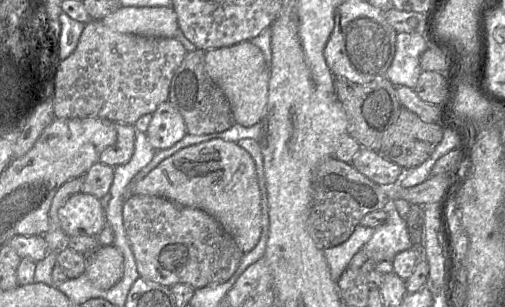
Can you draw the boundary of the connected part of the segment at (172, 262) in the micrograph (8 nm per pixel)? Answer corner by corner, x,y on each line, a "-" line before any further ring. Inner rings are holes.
132,195
123,203
122,217
139,277
163,286
186,284
199,289
226,282
236,272
244,255
233,237
210,214
198,208
180,206
164,197

